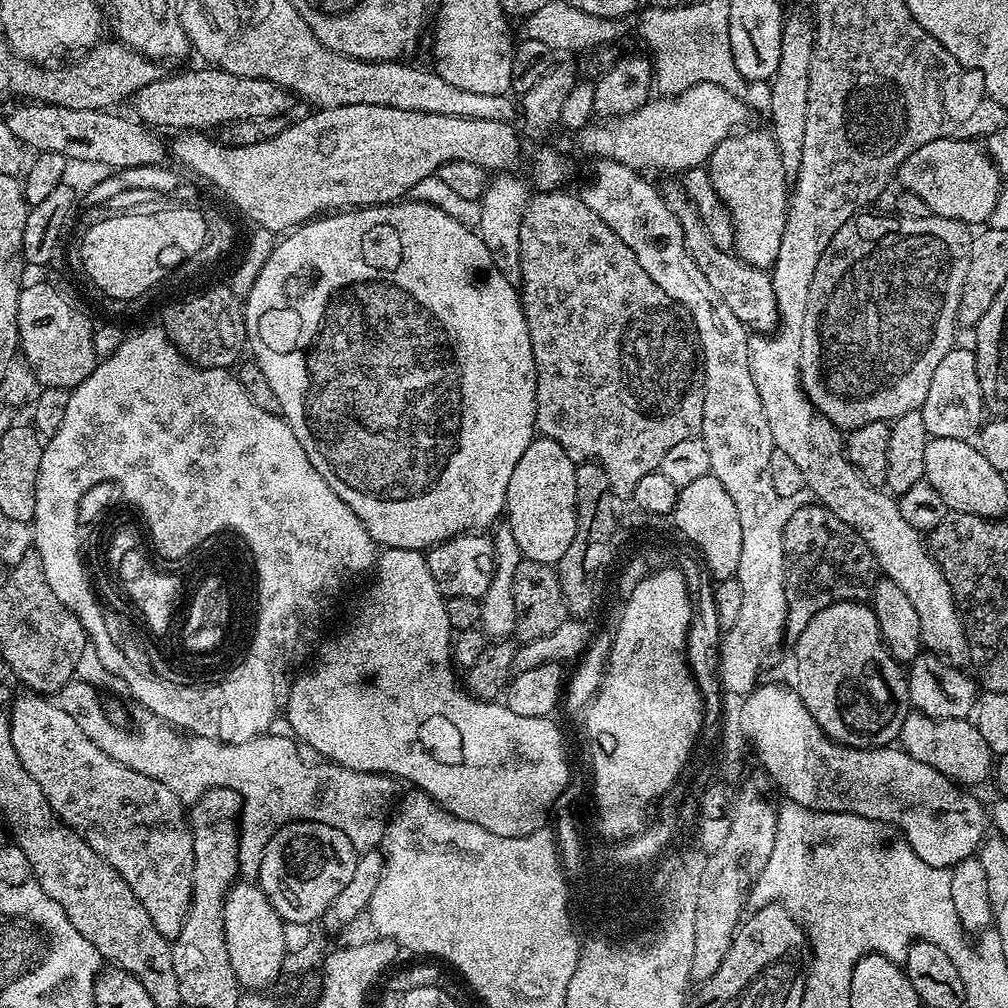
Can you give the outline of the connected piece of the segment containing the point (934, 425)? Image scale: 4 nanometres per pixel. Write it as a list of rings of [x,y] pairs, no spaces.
[[[953,346],[942,362],[934,369],[934,378],[930,378],[930,390],[922,405],[924,421],[929,437],[956,436],[968,440],[979,433],[986,420],[984,395],[978,382],[976,353],[971,347]]]

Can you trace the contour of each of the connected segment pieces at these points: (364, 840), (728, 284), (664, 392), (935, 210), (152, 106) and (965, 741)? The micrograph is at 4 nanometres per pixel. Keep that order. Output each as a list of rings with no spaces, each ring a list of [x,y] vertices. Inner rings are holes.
[[[73,678],[60,691],[55,693],[54,703],[70,718],[78,722],[84,733],[98,745],[112,755],[118,762],[122,762],[130,770],[138,770],[174,790],[181,801],[195,802],[208,790],[231,790],[242,801],[242,815],[238,820],[240,833],[240,866],[245,873],[259,873],[260,860],[264,856],[270,838],[279,828],[292,822],[311,822],[334,826],[334,830],[342,830],[346,838],[350,838],[352,848],[357,854],[379,849],[384,842],[384,831],[388,828],[389,813],[380,812],[384,808],[384,792],[389,781],[371,772],[355,772],[341,764],[319,762],[311,764],[300,757],[296,749],[297,741],[291,735],[272,736],[265,734],[255,736],[241,744],[223,744],[210,736],[198,736],[192,739],[178,734],[177,729],[156,717],[152,712],[136,710],[132,716],[132,728],[123,728],[120,724],[108,724],[112,720],[110,713],[104,709],[100,696],[92,684],[87,684],[81,678]]]
[[[676,184],[663,185],[664,200],[670,206],[670,210],[678,218],[678,222],[684,231],[684,241],[688,247],[688,253],[698,262],[698,270],[706,274],[710,286],[718,293],[718,298],[730,306],[732,313],[737,316],[738,322],[742,322],[745,328],[756,334],[771,334],[777,331],[780,322],[780,311],[774,298],[774,286],[772,277],[765,269],[754,268],[742,262],[731,251],[719,248],[714,241],[708,237],[704,224],[700,221],[698,213],[692,209],[690,201],[684,197],[684,192]]]
[[[540,190],[529,199],[526,210],[522,214],[520,229],[518,230],[518,246],[520,247],[520,271],[518,273],[518,291],[520,304],[524,308],[526,326],[530,334],[530,346],[534,350],[536,363],[536,427],[539,435],[549,436],[552,440],[570,454],[570,458],[577,462],[591,462],[600,464],[606,470],[608,487],[611,495],[631,498],[634,486],[638,481],[651,472],[659,469],[662,458],[666,458],[666,450],[670,450],[678,442],[694,440],[700,436],[702,430],[702,402],[704,401],[704,386],[701,373],[698,371],[698,341],[696,329],[692,327],[683,306],[677,304],[638,266],[638,258],[634,258],[634,250],[586,206],[586,202],[579,196],[571,196],[565,190]]]
[[[968,138],[960,140],[931,140],[926,146],[918,146],[914,154],[900,161],[894,180],[905,192],[918,194],[926,202],[929,213],[962,220],[969,226],[980,226],[991,217],[996,195],[1002,187],[1002,177],[987,151]]]
[[[219,66],[204,67],[208,68],[200,68],[197,72],[180,72],[177,76],[165,75],[148,86],[142,86],[134,97],[135,115],[156,130],[180,128],[176,130],[207,133],[212,130],[208,128],[219,130],[236,120],[272,120],[275,116],[286,115],[292,108],[292,93],[274,82],[257,76],[239,76]]]
[[[909,711],[900,727],[899,747],[909,752],[918,762],[926,762],[934,770],[951,778],[957,785],[980,784],[992,774],[994,763],[993,749],[982,738],[979,727],[971,719],[932,720],[926,714]]]

